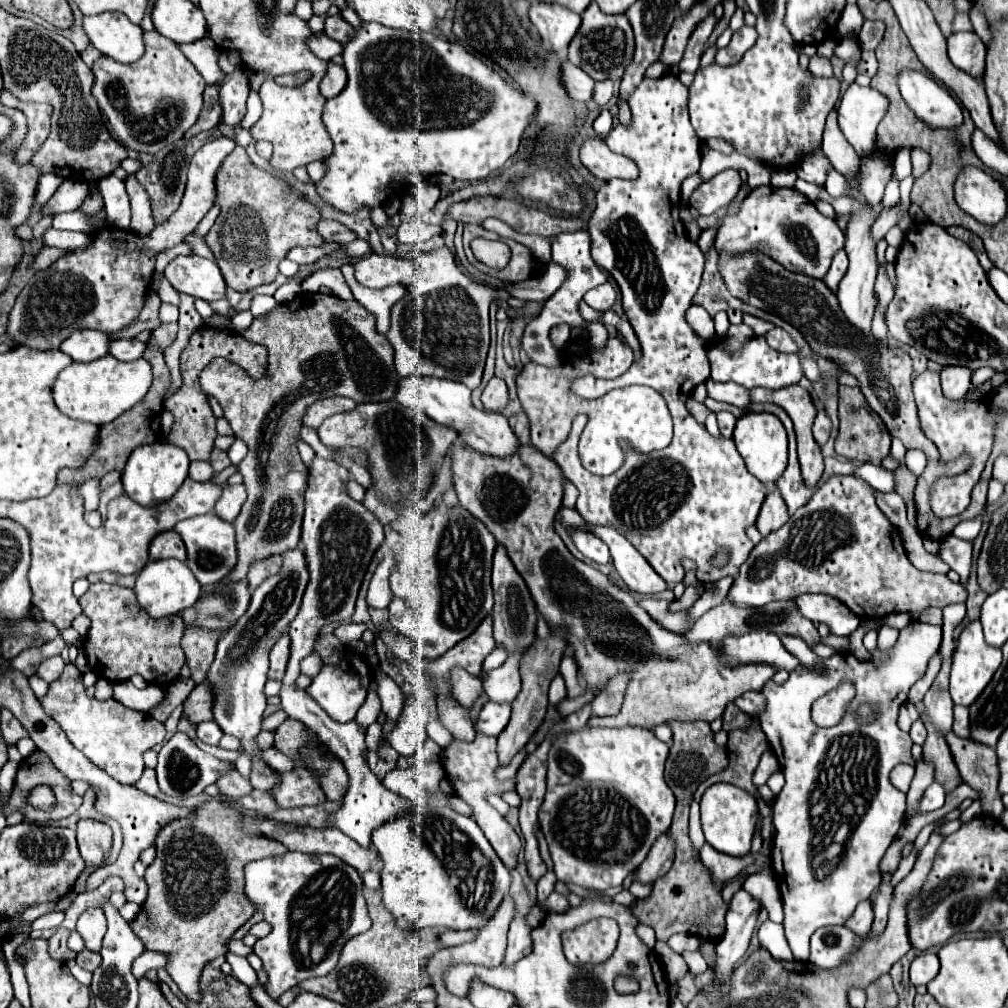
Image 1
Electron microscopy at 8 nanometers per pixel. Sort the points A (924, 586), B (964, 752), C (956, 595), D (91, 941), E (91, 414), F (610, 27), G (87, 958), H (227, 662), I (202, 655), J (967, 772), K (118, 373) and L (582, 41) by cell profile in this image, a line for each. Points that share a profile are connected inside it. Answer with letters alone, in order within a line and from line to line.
A C
B J
D
E K
F L
G
H
I

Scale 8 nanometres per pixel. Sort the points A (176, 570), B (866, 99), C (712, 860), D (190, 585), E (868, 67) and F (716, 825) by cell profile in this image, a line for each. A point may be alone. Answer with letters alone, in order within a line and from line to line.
A D
B
C
E
F

